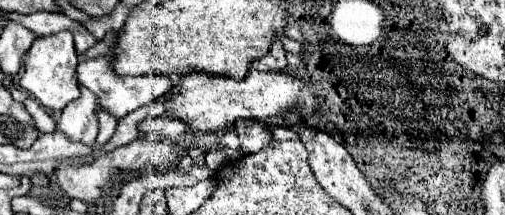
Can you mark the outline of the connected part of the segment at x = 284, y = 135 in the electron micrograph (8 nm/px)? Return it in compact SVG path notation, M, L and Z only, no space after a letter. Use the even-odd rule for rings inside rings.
M271 126L271 128L269 128L269 134L271 134L271 138L277 140L277 142L281 142L281 140L295 140L295 138L297 138L297 134L295 134L293 130L283 128L283 126Z

